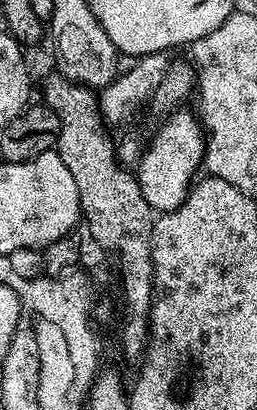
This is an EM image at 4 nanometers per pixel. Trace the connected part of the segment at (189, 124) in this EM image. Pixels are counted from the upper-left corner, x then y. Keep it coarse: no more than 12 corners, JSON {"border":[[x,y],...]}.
{"border":[[194,112],[158,126],[137,164],[145,203],[160,214],[185,200],[203,163]]}

